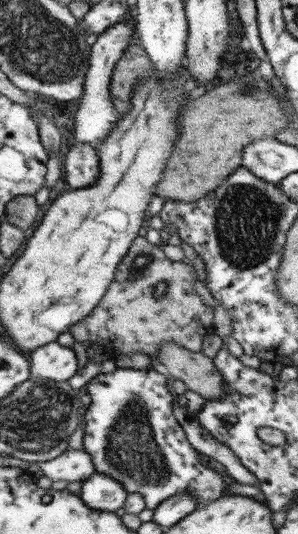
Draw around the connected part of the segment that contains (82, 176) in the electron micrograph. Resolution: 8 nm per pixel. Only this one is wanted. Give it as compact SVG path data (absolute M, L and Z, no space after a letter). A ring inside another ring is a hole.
M76 143L66 161L66 182L73 189L92 187L102 178L103 160L92 143Z

